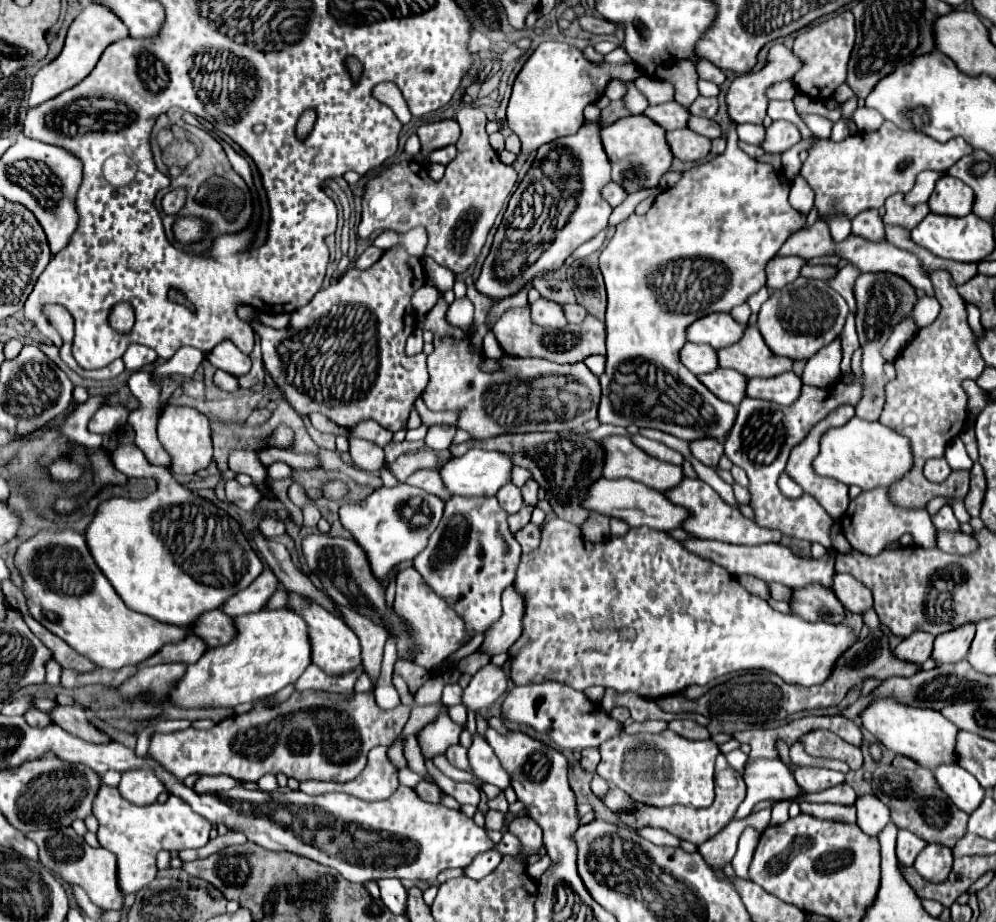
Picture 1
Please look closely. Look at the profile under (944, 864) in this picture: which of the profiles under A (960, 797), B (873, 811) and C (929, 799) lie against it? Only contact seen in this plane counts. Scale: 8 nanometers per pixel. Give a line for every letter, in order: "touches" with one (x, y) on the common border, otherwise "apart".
A: apart
B: apart
C: touches (941, 844)

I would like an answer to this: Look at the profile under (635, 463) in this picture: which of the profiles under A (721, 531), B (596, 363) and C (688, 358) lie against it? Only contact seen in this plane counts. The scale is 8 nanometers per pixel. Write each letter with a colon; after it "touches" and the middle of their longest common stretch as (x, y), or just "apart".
A: touches (676, 486)
B: apart
C: apart

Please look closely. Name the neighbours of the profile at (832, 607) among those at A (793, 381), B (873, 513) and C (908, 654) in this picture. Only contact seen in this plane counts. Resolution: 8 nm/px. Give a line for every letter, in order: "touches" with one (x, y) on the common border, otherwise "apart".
A: apart
B: apart
C: apart

